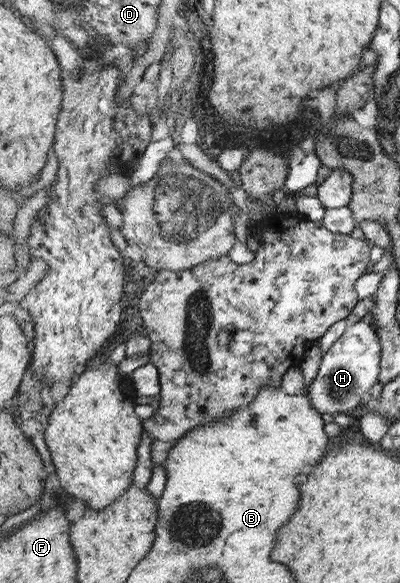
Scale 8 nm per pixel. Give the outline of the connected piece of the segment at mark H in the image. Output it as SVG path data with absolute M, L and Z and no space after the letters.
M353 321L320 359L316 379L305 388L312 406L321 414L336 415L362 405L362 395L379 381L382 373L382 344L368 321Z

